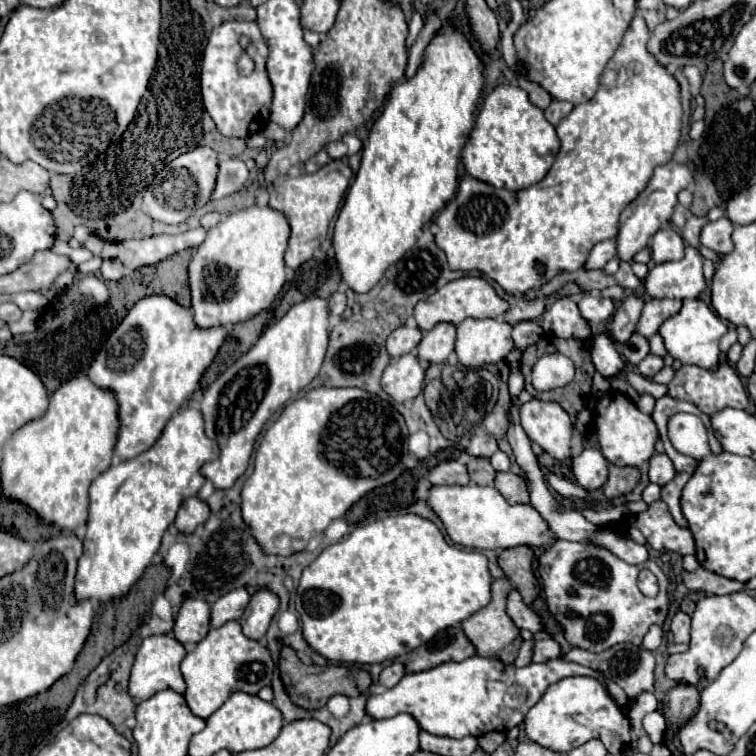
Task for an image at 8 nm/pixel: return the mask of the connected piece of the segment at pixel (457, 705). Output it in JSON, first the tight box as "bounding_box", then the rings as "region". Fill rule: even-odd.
{"bounding_box":[366,657,606,739],"region":[[[468,657],[460,663],[442,663],[440,667],[432,667],[420,673],[406,673],[398,685],[386,689],[380,695],[368,697],[366,715],[370,719],[388,719],[398,713],[408,713],[416,719],[420,729],[440,737],[462,739],[468,735],[484,735],[488,731],[506,733],[510,727],[520,725],[532,705],[538,703],[540,697],[548,689],[550,683],[556,683],[570,675],[586,675],[598,679],[604,687],[606,681],[600,673],[588,667],[580,667],[576,663],[568,663],[562,659],[552,659],[548,663],[530,663],[524,669],[516,669],[514,665],[504,665],[496,659],[484,657]],[[506,691],[508,691],[508,711],[506,711]]]}

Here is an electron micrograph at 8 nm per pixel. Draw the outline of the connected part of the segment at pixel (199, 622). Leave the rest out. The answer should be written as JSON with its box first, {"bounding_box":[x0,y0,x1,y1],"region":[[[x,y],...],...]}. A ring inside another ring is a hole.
{"bounding_box":[174,599,210,645],"region":[[[186,599],[174,623],[174,637],[182,645],[196,645],[210,629],[210,607],[202,599]]]}

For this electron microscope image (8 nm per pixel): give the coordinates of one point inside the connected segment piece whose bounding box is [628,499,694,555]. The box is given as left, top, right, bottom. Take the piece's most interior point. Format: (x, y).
(661, 532)

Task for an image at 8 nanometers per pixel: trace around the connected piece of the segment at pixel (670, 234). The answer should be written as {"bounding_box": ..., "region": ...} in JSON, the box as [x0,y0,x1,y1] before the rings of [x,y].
{"bounding_box":[650,227,684,263],"region":[[[670,227],[660,229],[652,237],[650,249],[652,249],[652,261],[654,263],[680,261],[684,257],[684,241],[682,241],[680,233],[674,231],[674,229],[670,229]]]}

